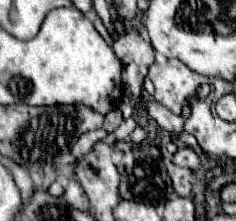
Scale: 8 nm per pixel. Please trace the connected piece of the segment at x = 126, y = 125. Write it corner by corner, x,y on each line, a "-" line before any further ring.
130,117
128,119
124,119
119,127
112,133
109,133
103,141
105,143
108,143
112,145
115,143
118,139
120,140
125,140
125,138
128,138
130,136
130,133
137,127
137,121
133,118

